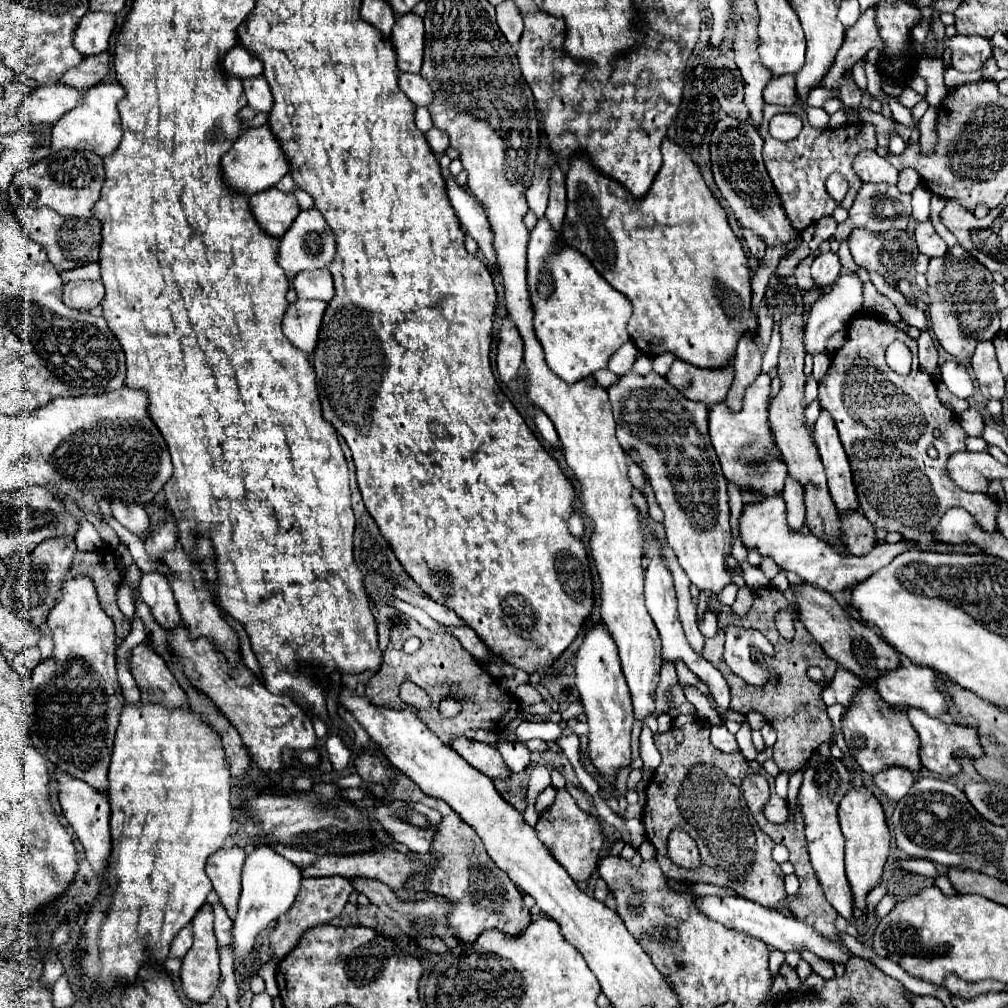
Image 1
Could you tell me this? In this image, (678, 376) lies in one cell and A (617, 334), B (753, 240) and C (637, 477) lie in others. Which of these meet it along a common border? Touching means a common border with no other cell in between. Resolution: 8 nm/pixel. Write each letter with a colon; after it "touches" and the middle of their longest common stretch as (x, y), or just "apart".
A: apart
B: apart
C: apart

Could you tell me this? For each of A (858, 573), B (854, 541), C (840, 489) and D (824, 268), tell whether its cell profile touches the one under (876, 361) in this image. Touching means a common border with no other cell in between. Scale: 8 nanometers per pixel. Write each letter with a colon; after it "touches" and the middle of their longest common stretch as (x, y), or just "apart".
A: touches (911, 540)
B: touches (867, 519)
C: touches (845, 454)
D: apart

